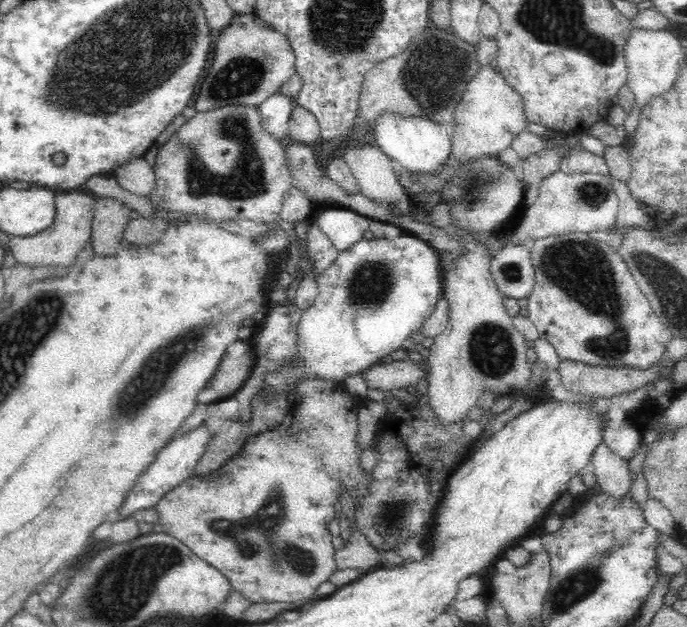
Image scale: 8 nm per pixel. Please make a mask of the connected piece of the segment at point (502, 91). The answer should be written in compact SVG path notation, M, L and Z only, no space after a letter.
M490 65L480 67L476 76L469 80L467 88L462 94L462 100L458 102L453 111L454 126L449 129L452 140L452 154L456 155L458 161L467 161L470 157L482 157L485 153L502 152L512 146L514 138L518 134L526 131L527 116L524 115L522 108L522 99L517 95L498 72L493 70Z

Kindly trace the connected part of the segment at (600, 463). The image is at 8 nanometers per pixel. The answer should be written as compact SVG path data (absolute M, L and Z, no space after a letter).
M602 442L591 456L591 462L596 482L602 492L614 498L620 498L628 492L634 475L628 469L627 460L620 458Z

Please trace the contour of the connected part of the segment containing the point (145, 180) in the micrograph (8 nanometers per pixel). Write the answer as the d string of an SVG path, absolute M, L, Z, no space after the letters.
M136 155L113 170L113 176L124 190L149 199L156 185L154 167L151 167L143 155Z

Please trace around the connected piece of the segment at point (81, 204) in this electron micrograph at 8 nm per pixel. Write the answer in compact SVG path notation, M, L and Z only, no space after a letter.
M72 190L58 191L55 196L56 214L52 224L48 228L42 229L41 232L32 233L29 236L10 236L9 248L12 256L18 264L25 264L28 268L40 268L40 266L52 266L57 270L68 268L70 264L79 261L79 257L83 255L83 251L87 249L91 238L91 224L95 211L94 198L82 192L72 192Z

